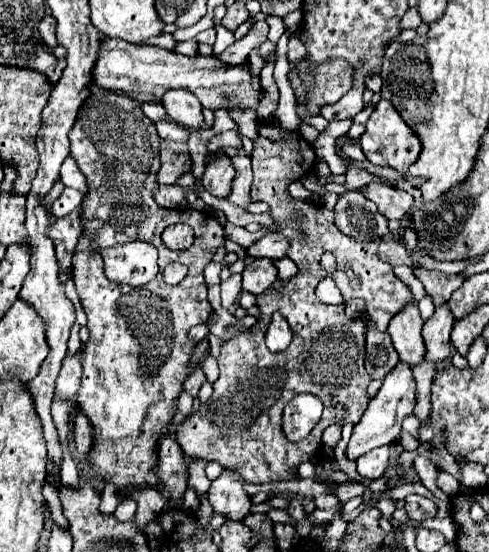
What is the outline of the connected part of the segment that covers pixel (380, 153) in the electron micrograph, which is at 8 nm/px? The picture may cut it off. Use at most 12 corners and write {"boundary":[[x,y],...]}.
{"boundary":[[381,100],[359,138],[365,158],[407,172],[419,138]]}

